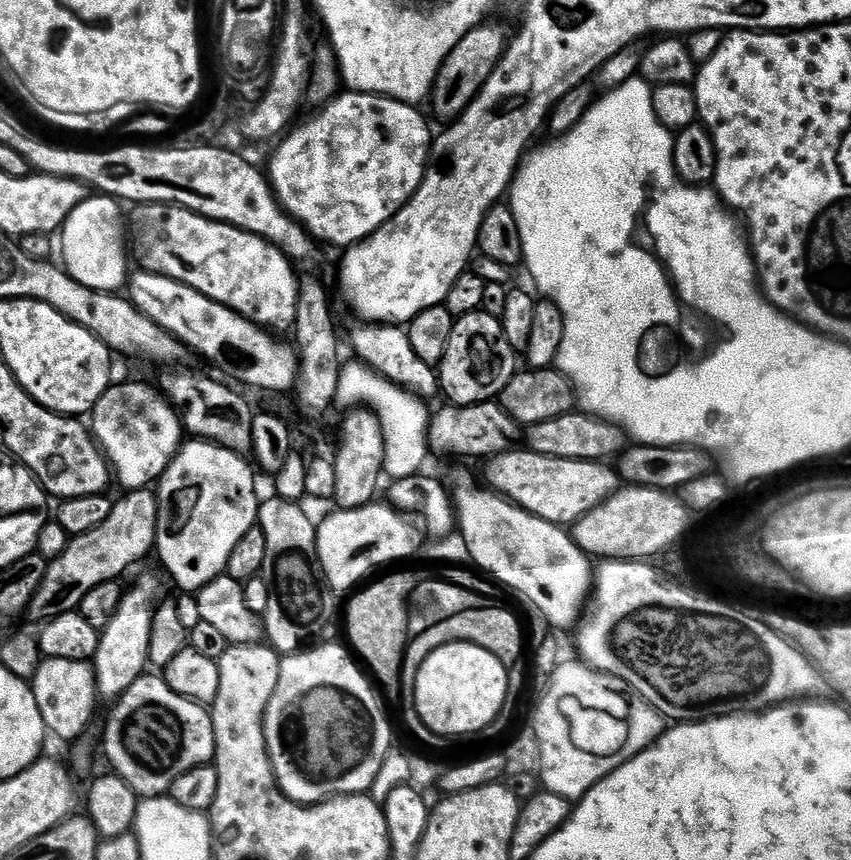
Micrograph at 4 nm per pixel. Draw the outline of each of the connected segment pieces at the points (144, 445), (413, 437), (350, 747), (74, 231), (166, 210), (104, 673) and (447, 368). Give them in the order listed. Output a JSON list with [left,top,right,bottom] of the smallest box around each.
[[90,383,182,492],[336,362,430,481],[264,644,394,804],[62,194,129,293],[136,204,301,329],[94,573,163,701],[438,310,517,406]]

